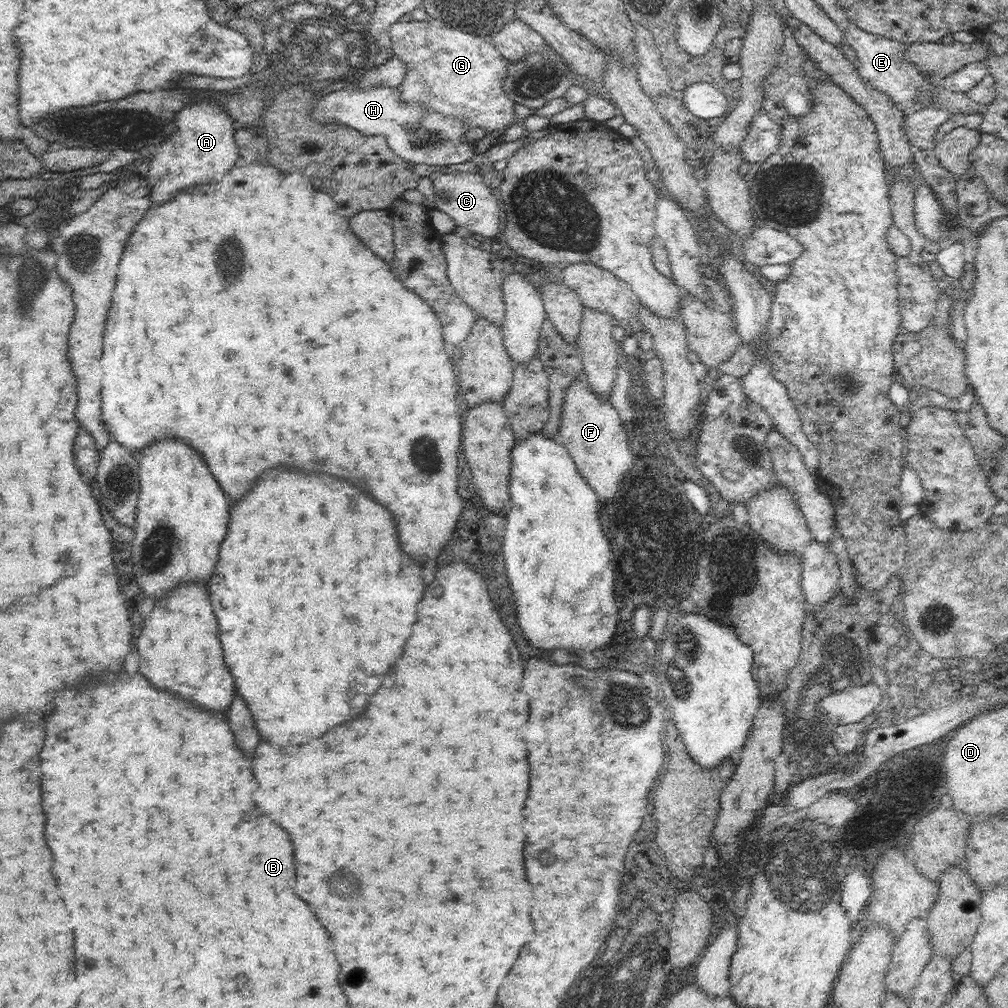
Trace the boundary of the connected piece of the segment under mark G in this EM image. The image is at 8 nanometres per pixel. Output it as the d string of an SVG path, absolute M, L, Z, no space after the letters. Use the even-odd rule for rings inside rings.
M432 18L424 22L414 20L396 22L390 27L389 34L393 55L404 61L407 68L404 82L398 87L402 95L401 100L417 101L421 106L427 106L444 116L461 118L470 129L481 126L487 135L499 130L502 136L513 124L515 102L502 90L502 85L508 75L509 61L500 54L488 38Z

